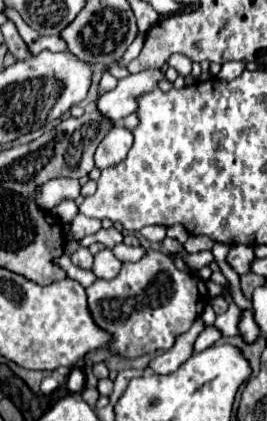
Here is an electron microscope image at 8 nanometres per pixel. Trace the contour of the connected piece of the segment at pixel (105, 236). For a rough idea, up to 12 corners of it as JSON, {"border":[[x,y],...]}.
{"border":[[114,227],[78,240],[83,247],[96,242],[104,243],[106,247],[122,243],[122,233]]}

